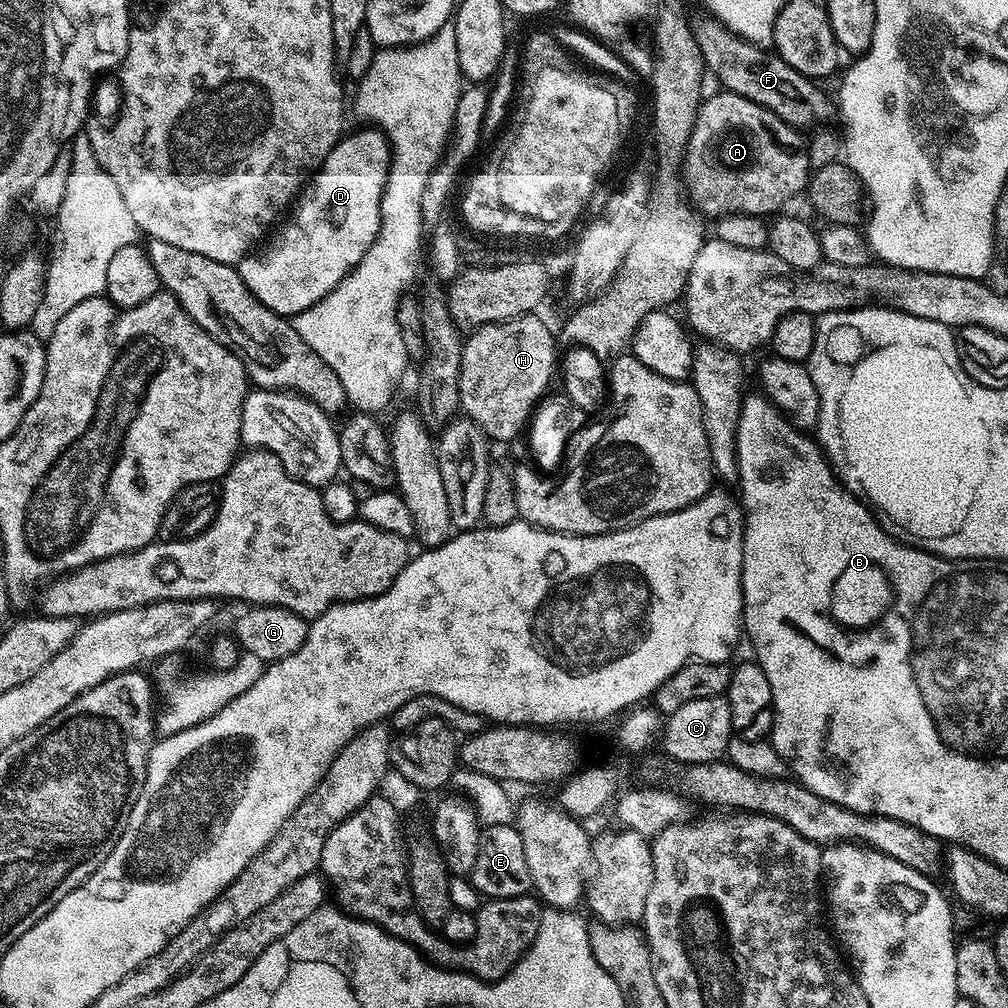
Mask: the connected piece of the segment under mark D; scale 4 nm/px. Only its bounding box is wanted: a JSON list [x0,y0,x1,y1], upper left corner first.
[238,126,392,316]

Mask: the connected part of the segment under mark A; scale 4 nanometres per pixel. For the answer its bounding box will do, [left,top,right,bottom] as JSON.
[683,90,810,218]

